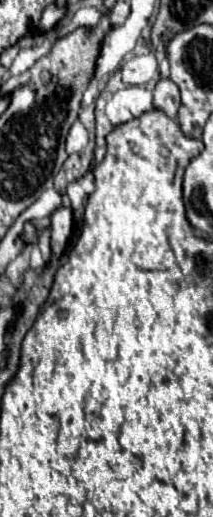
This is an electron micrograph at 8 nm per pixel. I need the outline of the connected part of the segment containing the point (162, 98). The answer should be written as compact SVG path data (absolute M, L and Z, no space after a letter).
M160 78L154 88L154 106L164 110L170 118L176 118L180 108L180 90L170 78Z

